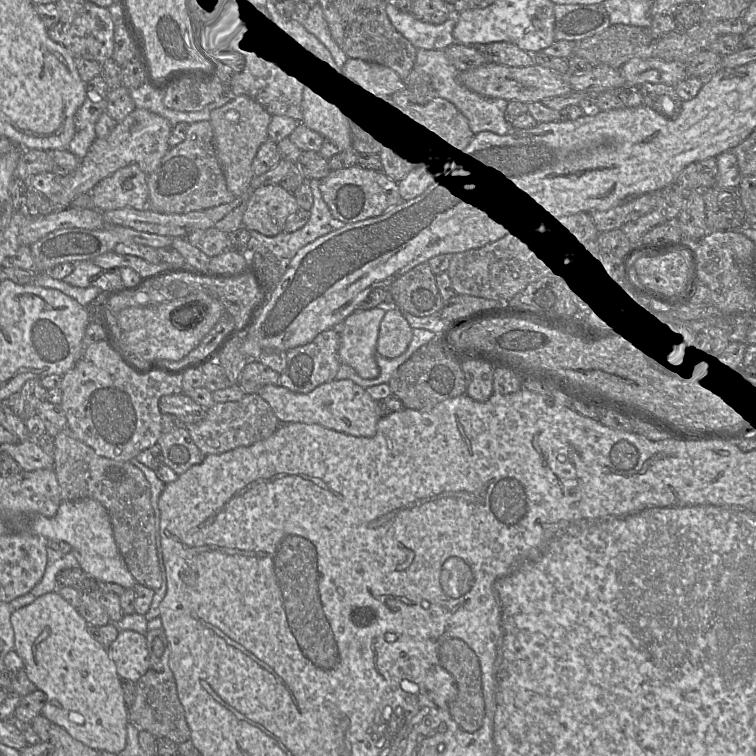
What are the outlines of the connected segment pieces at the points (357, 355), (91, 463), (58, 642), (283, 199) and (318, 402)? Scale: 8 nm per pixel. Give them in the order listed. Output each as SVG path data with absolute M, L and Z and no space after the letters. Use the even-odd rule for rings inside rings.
M393 301L369 310L356 310L339 326L339 359L364 379L380 374L375 360L377 341L381 321L392 306Z
M68 427L54 437L53 454L62 501L93 499L107 510L113 536L128 570L136 583L158 590L162 575L156 549L155 516L151 505L151 488L143 472L130 461L116 461L99 456L73 437Z
M58 591L46 593L10 617L14 630L14 650L24 662L28 678L46 695L41 715L64 728L74 739L96 751L118 754L127 743L128 708L121 678L108 651L89 632L89 625Z
M279 184L263 186L250 196L242 226L265 236L275 236L283 232L288 219L299 209L294 194Z
M334 379L317 386L306 394L293 392L280 385L269 384L262 387L257 394L271 406L280 423L319 424L352 436L373 437L381 418L377 401L365 388L349 379Z

